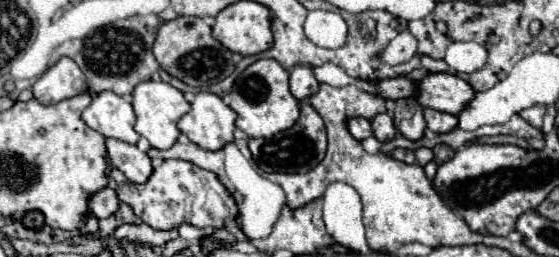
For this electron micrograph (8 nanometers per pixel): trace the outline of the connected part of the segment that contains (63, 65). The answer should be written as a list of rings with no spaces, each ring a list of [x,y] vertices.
[[[62,56],[52,68],[48,68],[34,82],[34,98],[40,104],[56,104],[66,98],[78,96],[86,92],[86,76],[78,68],[78,64],[66,56]]]

